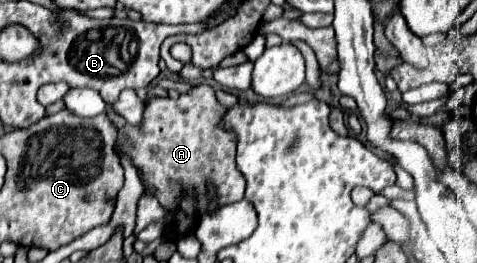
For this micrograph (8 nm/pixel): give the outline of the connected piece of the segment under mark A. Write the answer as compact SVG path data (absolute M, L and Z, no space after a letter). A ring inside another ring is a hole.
M197 85L189 93L181 93L177 99L151 99L145 105L141 125L125 125L117 133L117 153L131 159L135 169L141 173L143 187L153 191L159 203L169 211L163 221L147 225L139 233L139 241L151 243L159 237L171 237L177 241L189 235L199 219L211 213L207 209L207 201L211 201L209 187L215 189L219 205L229 205L243 199L245 177L235 165L235 133L221 127L225 113L227 107L217 103L215 89L211 85ZM147 149L155 151L155 155L147 153Z

